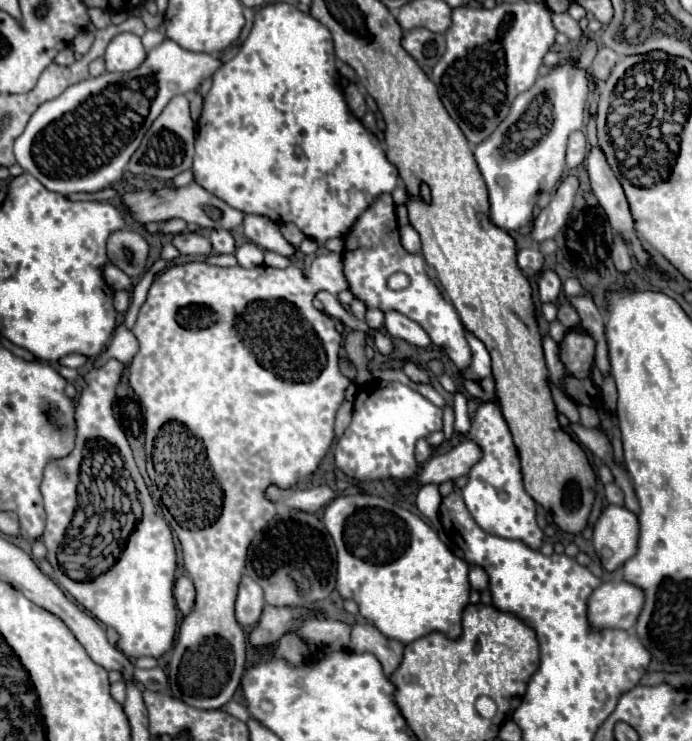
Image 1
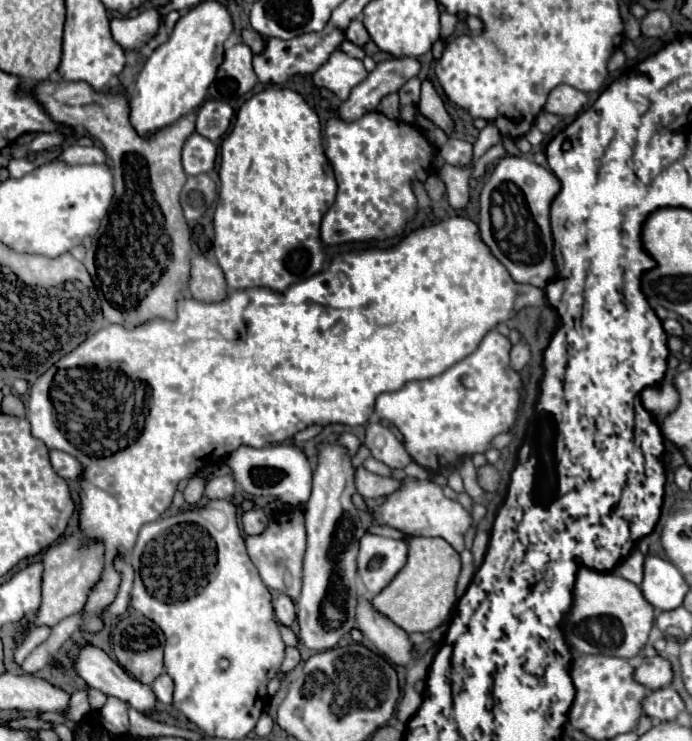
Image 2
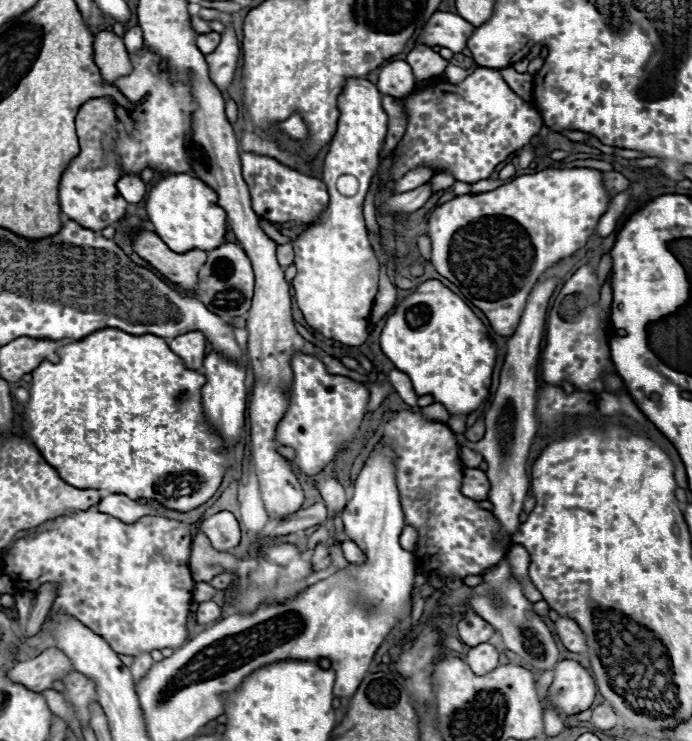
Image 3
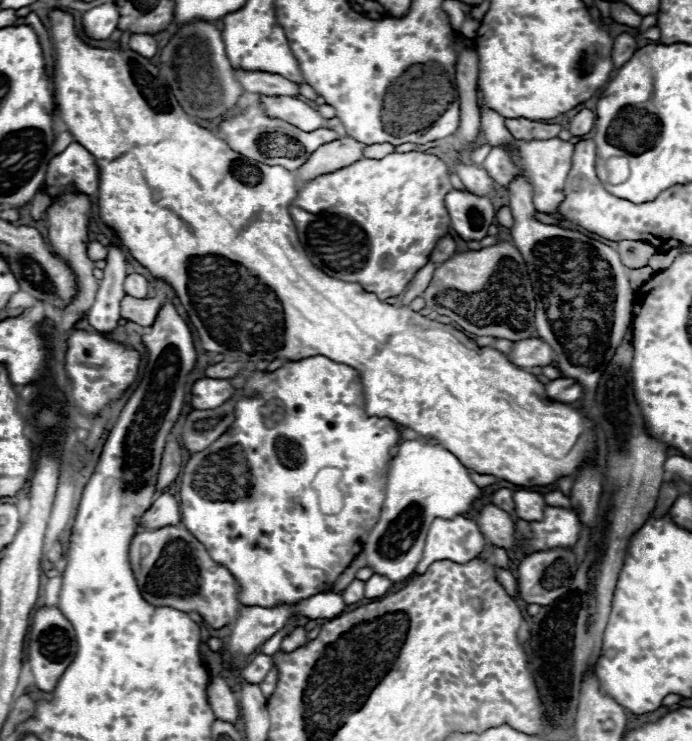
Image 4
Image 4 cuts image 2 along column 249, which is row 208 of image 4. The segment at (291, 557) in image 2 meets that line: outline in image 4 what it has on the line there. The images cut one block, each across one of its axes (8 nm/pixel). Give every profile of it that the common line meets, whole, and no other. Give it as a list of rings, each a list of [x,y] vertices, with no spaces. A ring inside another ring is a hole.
[[[560,138],[518,142],[518,150],[520,150],[522,166],[524,166],[528,178],[532,180],[532,186],[534,186],[536,210],[544,212],[544,214],[556,212],[556,206],[564,198],[562,190],[564,190],[564,184],[566,184],[566,176],[568,176],[568,170],[570,170],[570,158],[572,158],[572,152],[574,152],[572,142],[566,142],[566,140],[560,140]]]

